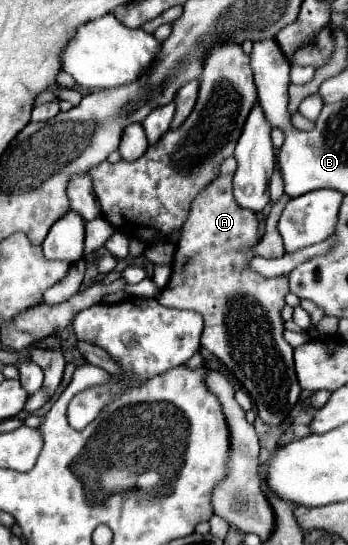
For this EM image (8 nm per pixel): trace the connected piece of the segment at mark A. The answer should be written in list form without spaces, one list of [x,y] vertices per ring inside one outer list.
[[[217,178],[207,188],[203,188],[189,206],[189,216],[183,224],[181,240],[177,242],[177,252],[173,260],[173,274],[169,284],[159,294],[159,302],[169,308],[193,310],[203,316],[205,328],[201,336],[201,346],[213,352],[233,374],[241,380],[241,384],[251,394],[257,416],[277,426],[285,420],[289,410],[299,398],[301,386],[297,382],[297,374],[293,368],[293,348],[283,338],[283,320],[281,308],[285,306],[285,294],[289,292],[287,276],[263,278],[247,268],[247,262],[253,258],[249,246],[259,242],[259,222],[255,212],[241,208],[231,192],[231,178]]]

